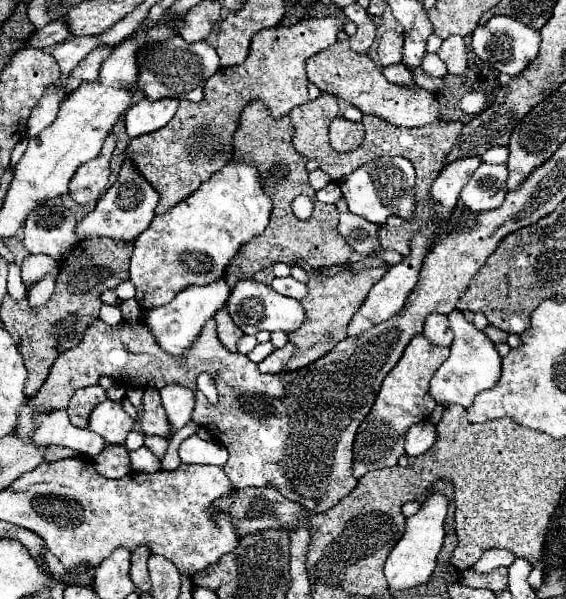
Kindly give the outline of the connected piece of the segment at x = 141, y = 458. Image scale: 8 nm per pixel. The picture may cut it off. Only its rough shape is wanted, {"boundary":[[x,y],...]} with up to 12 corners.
{"boundary":[[146,447],[130,451],[132,469],[154,473],[160,459]]}

